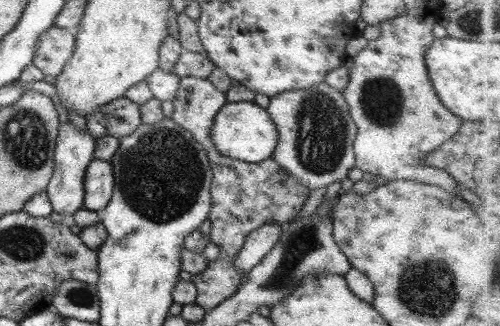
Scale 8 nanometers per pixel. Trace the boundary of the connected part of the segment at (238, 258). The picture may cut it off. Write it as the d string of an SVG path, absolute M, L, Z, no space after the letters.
M265 224L251 230L245 237L241 251L233 257L233 268L241 273L251 270L279 238L283 224Z

